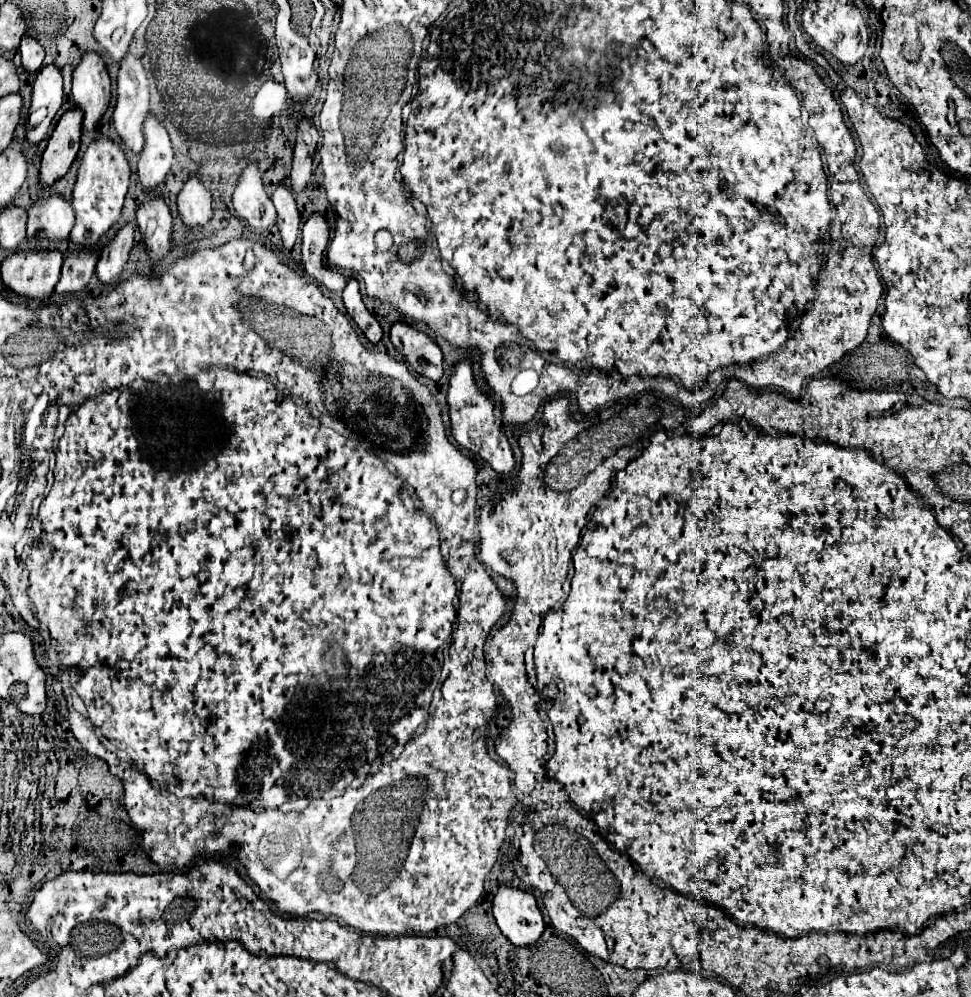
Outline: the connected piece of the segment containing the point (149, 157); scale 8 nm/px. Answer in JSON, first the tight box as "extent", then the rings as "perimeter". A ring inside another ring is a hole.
{"extent":[137,115,173,191],"perimeter":[[[149,115],[149,119],[145,121],[143,133],[145,133],[145,147],[139,155],[137,175],[143,189],[153,191],[165,185],[167,181],[169,169],[173,165],[173,149],[165,127],[153,115]]]}

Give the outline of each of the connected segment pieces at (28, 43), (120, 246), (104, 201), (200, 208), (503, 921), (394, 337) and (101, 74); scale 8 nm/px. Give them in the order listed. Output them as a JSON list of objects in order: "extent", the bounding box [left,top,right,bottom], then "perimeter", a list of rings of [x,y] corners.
[{"extent":[19,37,45,75],"perimeter":[[[23,37],[19,51],[21,51],[21,67],[23,67],[23,71],[29,73],[29,75],[37,73],[41,63],[43,63],[43,57],[45,57],[43,47],[33,37]]]},{"extent":[95,225,135,285],"perimeter":[[[125,225],[115,235],[115,239],[103,249],[101,259],[95,267],[95,273],[103,285],[111,285],[125,269],[129,261],[129,251],[133,247],[133,229],[135,225]]]},{"extent":[69,137,129,247],"perimeter":[[[101,137],[93,141],[81,157],[77,181],[73,187],[73,209],[75,209],[75,227],[69,235],[69,243],[77,247],[93,247],[101,237],[119,221],[123,211],[123,201],[129,185],[129,163],[123,155],[123,149]]]},{"extent":[177,177,211,227],"perimeter":[[[191,177],[177,197],[179,217],[185,227],[203,227],[211,221],[211,193],[199,183],[197,177]]]},{"extent":[493,885,545,947],"perimeter":[[[501,885],[493,899],[493,915],[501,933],[515,947],[529,947],[545,931],[543,915],[531,893]]]},{"extent":[391,323,443,381],"perimeter":[[[397,323],[391,327],[391,343],[401,351],[415,373],[425,379],[439,381],[443,377],[443,353],[433,339],[411,325]]]},{"extent":[71,53,109,131],"perimeter":[[[85,53],[73,73],[71,99],[83,111],[83,131],[91,131],[103,119],[109,107],[109,75],[103,59],[97,53]]]}]

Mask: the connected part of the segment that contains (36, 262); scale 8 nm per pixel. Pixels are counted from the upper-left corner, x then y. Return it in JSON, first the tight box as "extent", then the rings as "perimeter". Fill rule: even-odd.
{"extent":[1,253,63,301],"perimeter":[[[13,253],[1,265],[3,285],[21,299],[45,301],[61,277],[63,255],[53,253]]]}

